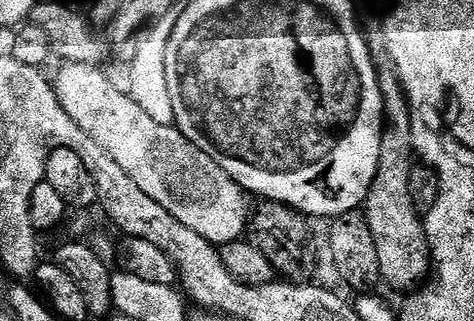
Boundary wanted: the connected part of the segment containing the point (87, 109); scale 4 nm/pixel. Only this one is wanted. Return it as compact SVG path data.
M67 63L59 67L54 88L66 115L70 115L154 203L162 203L178 223L186 223L190 231L198 231L202 239L217 247L245 236L250 216L249 198L210 155L187 141L175 124L161 123L147 109L138 107L131 95L125 90L123 93L103 73L103 68Z

